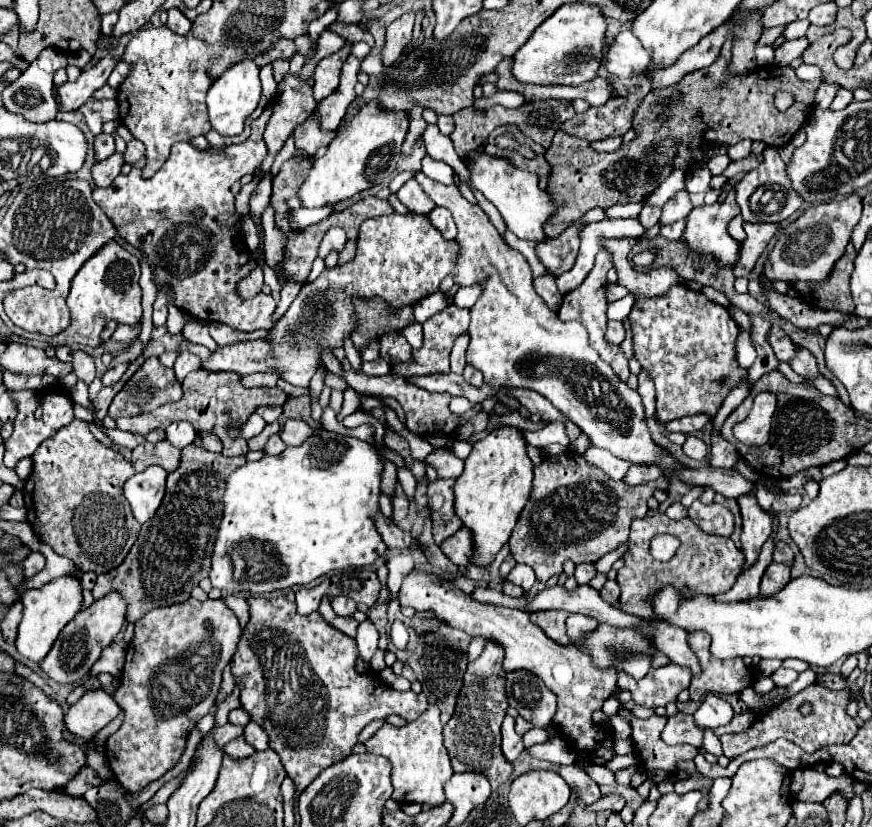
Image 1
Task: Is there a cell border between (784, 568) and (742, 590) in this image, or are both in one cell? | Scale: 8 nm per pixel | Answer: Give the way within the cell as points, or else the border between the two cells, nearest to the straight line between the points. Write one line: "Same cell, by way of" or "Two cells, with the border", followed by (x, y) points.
Two cells, with the border (759, 596), (760, 583), (762, 582), (762, 577), (764, 576), (765, 570), (770, 566), (770, 563), (773, 562)

